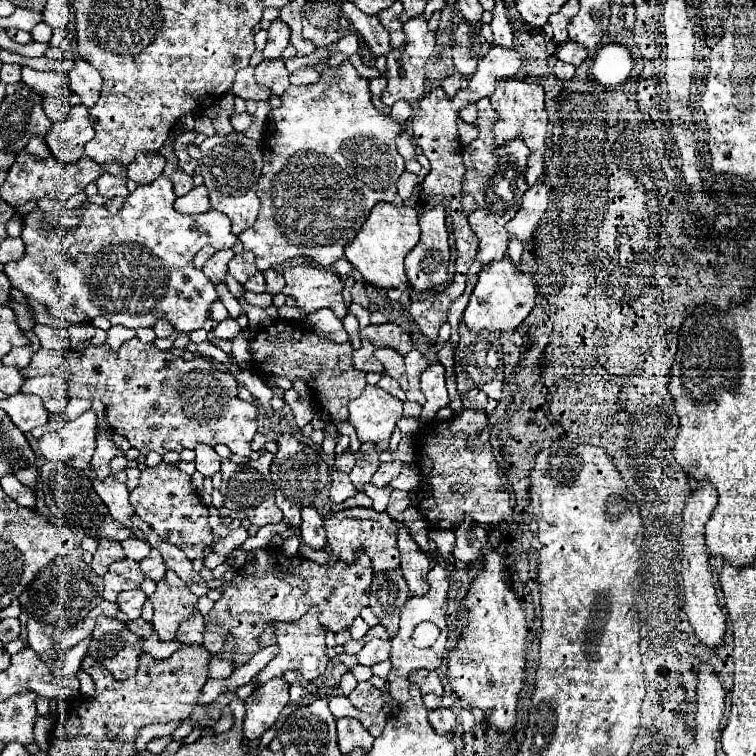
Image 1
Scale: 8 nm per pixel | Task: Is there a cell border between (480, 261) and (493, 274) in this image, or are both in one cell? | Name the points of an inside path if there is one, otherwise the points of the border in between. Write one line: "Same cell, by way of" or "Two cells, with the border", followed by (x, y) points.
Two cells, with the border (481, 272), (484, 270), (484, 267), (486, 265), (489, 265), (489, 262), (501, 261), (502, 259)

